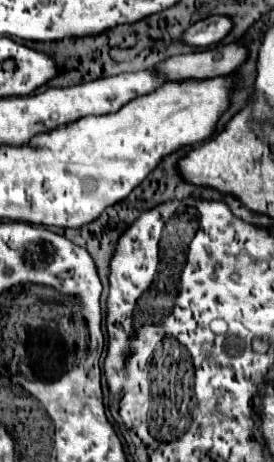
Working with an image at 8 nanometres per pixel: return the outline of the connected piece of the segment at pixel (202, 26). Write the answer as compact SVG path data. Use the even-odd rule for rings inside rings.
M209 16L189 26L181 34L181 42L193 48L209 48L211 44L221 42L229 34L231 26L231 20L225 16Z

